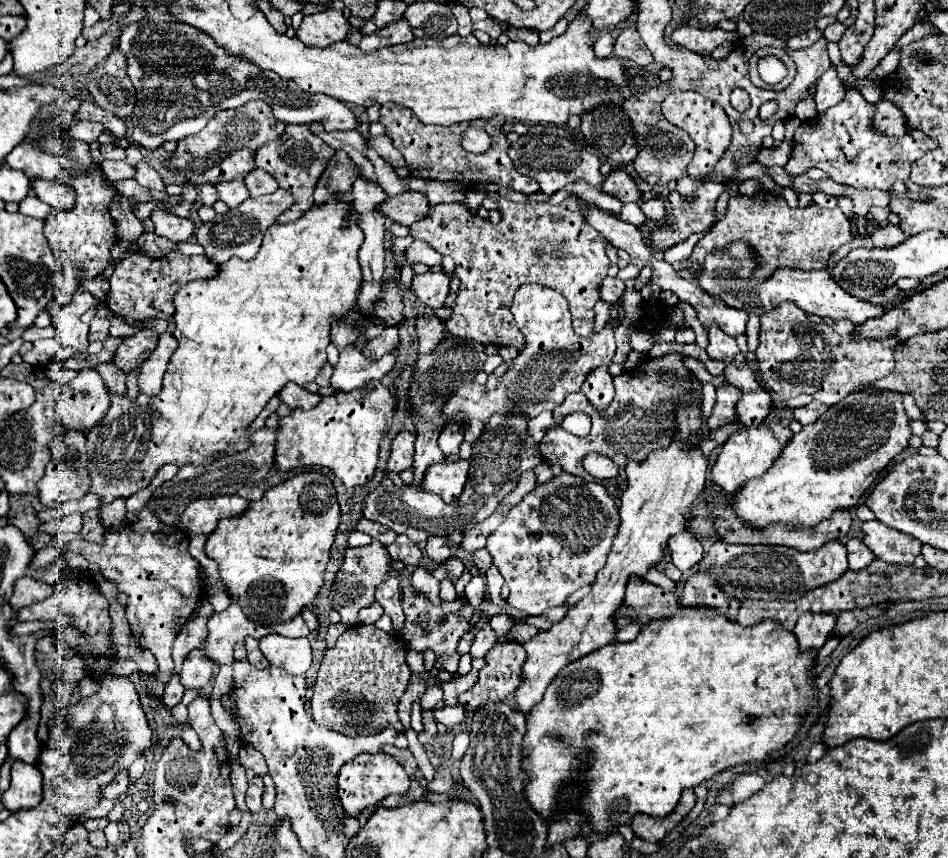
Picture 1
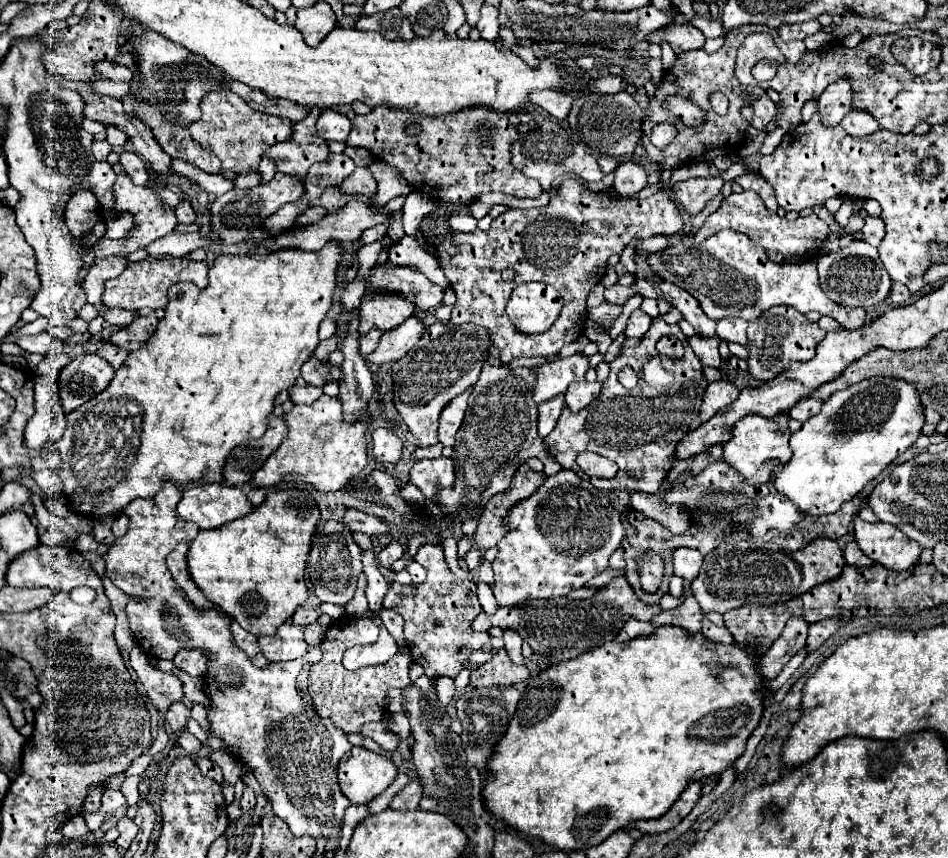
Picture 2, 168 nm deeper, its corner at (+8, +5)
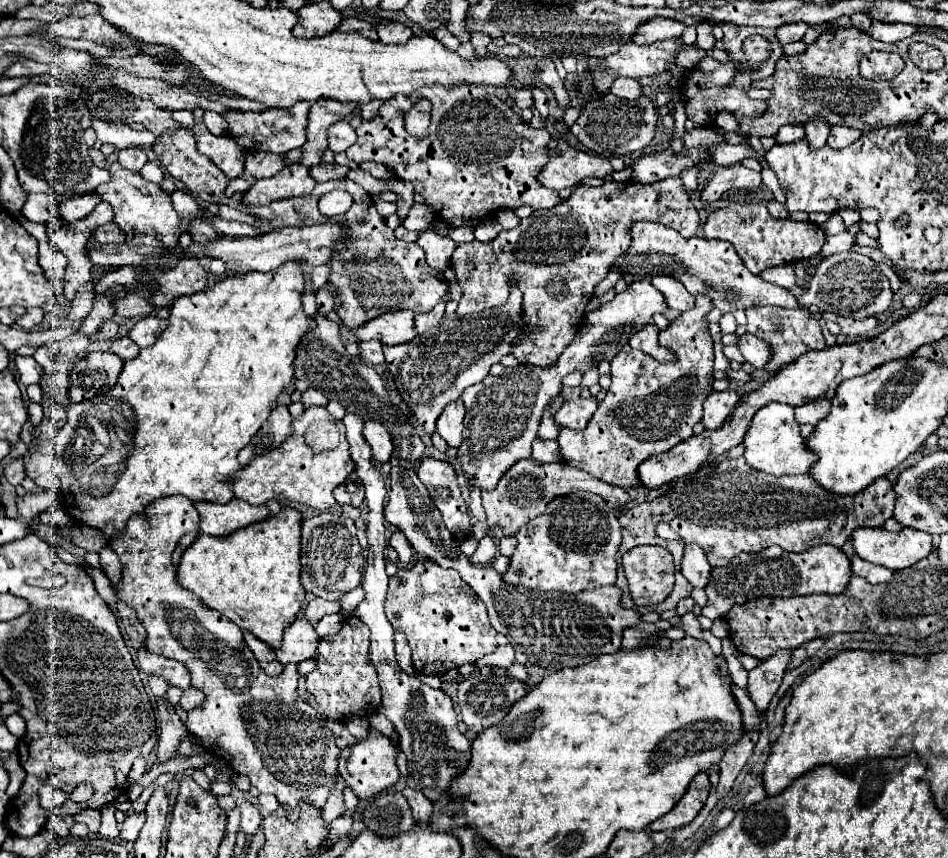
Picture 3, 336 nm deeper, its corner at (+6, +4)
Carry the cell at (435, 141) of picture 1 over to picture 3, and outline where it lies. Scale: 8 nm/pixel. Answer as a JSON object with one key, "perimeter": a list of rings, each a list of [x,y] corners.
{"perimeter":[[[460,84],[458,88],[438,88],[438,98],[432,98],[432,118],[426,138],[414,138],[404,128],[404,110],[392,102],[384,102],[378,114],[362,122],[356,130],[356,142],[346,150],[346,156],[356,164],[374,160],[388,166],[400,180],[412,182],[414,190],[426,198],[426,204],[436,212],[436,216],[452,228],[468,226],[476,228],[484,218],[496,210],[516,210],[520,206],[530,206],[532,210],[550,210],[562,202],[558,192],[544,188],[536,176],[542,172],[548,160],[548,130],[534,130],[522,122],[520,114],[508,106],[496,94],[490,94],[478,84]]]}

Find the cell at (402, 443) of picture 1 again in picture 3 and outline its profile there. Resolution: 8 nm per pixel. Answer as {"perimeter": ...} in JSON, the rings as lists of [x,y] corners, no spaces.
{"perimeter":[[[368,420],[362,436],[366,436],[366,442],[368,442],[370,448],[372,448],[372,458],[374,458],[376,462],[384,464],[384,462],[390,460],[392,440],[390,440],[388,430],[386,430],[382,424],[378,424],[378,422],[374,422],[374,420]]]}

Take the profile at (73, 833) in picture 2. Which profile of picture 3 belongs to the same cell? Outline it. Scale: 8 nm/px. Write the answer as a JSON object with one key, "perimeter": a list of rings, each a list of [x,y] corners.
{"perimeter":[[[52,812],[52,816],[48,818],[48,828],[60,838],[68,836],[68,830],[72,824],[74,824],[72,816],[58,816],[58,812]]]}

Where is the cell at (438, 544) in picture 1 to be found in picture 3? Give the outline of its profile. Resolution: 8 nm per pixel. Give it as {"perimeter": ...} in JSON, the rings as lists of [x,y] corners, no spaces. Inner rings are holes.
{"perimeter":[[[420,560],[412,568],[390,577],[384,608],[394,630],[404,632],[412,648],[412,664],[420,674],[442,676],[450,668],[492,654],[498,646],[496,630],[488,620],[482,600],[474,596],[474,590],[458,572],[440,568],[432,560]],[[446,662],[456,666],[446,666]]]}

